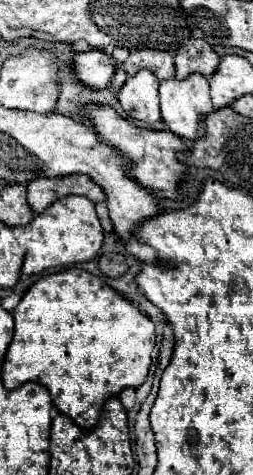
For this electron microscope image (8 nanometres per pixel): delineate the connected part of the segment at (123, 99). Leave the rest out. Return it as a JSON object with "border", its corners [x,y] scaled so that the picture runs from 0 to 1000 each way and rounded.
{"border":[[[585,145],[545,149],[490,175],[466,213],[482,229],[538,255],[585,255],[585,259],[632,255],[625,171],[609,154],[593,154]]]}

